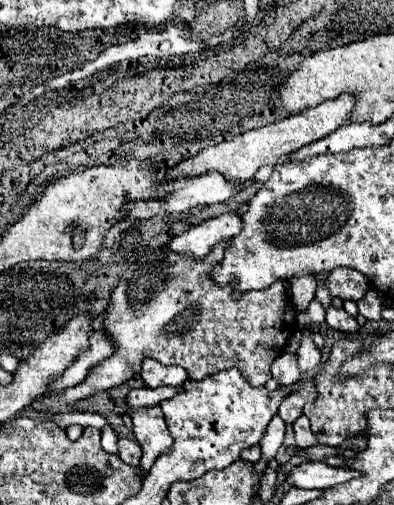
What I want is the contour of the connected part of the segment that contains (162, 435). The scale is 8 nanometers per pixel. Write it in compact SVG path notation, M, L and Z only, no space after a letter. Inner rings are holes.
M148 406L148 408L136 408L132 412L132 430L134 436L138 440L138 444L142 446L142 460L138 470L142 474L148 474L148 470L152 468L154 460L168 452L172 446L172 436L166 428L164 422L164 414L160 410L160 406Z

